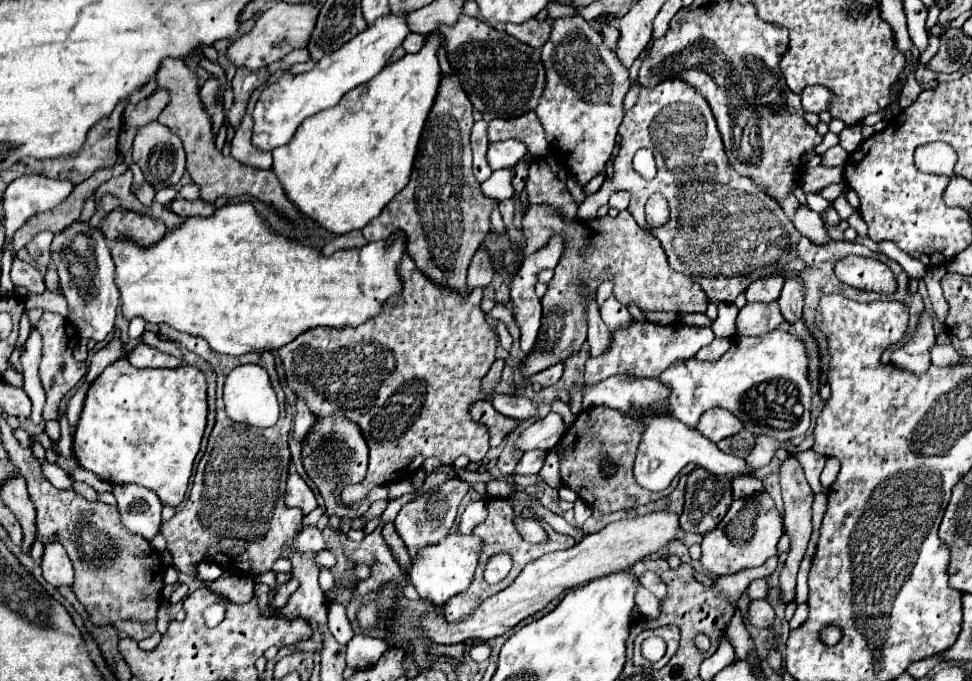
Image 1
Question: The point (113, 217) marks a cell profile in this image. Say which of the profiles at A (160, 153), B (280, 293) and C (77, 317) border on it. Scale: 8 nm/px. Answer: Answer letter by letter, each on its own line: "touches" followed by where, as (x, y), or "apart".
A: apart
B: touches (137, 244)
C: touches (104, 236)

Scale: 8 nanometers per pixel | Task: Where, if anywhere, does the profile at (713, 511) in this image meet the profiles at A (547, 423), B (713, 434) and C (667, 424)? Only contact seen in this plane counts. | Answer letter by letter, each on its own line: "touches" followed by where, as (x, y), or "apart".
A: apart
B: apart
C: touches (713, 474)

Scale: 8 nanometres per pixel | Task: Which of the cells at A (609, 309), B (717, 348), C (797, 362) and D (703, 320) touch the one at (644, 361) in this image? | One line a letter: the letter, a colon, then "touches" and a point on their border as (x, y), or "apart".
A: touches (624, 328)
B: touches (704, 346)
C: touches (673, 363)
D: touches (694, 325)

